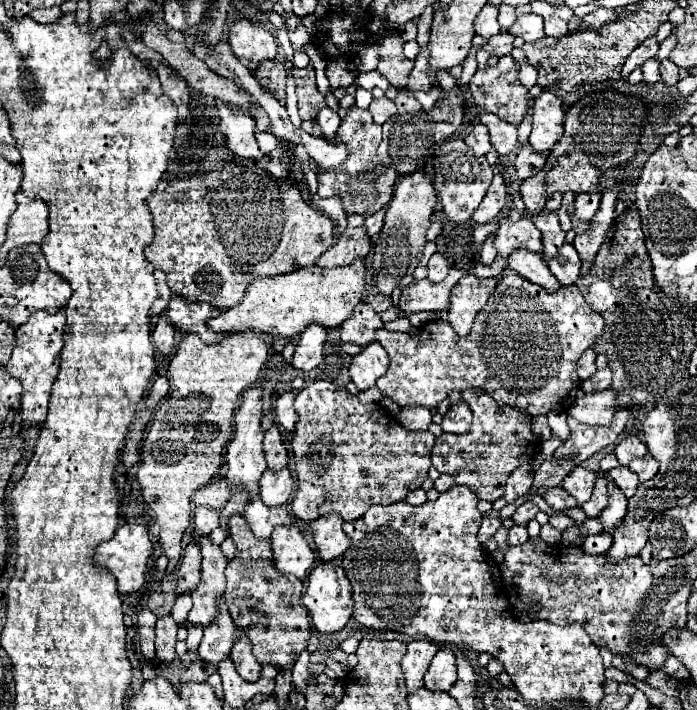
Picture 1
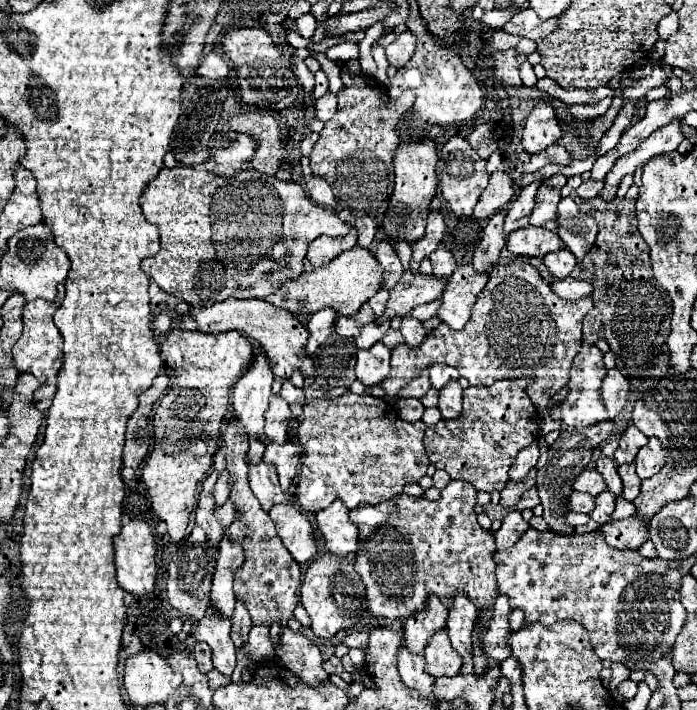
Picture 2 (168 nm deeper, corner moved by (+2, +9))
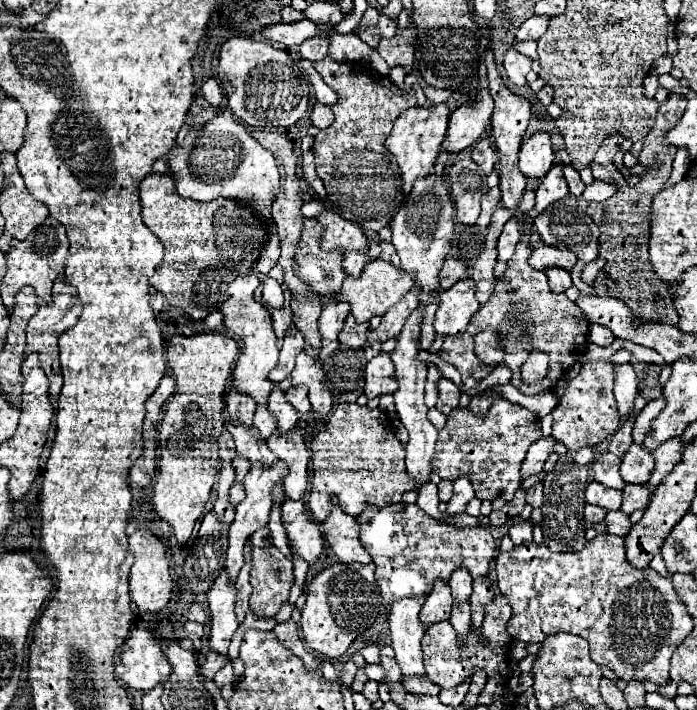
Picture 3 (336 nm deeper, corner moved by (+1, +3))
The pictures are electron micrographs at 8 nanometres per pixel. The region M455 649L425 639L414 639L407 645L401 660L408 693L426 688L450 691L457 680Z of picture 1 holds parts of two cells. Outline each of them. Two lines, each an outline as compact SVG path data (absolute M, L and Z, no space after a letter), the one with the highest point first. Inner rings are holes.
M414 639L409 642L406 654L401 660L401 669L404 673L408 693L414 693L422 689L423 676L425 676L430 661L438 652L439 647L437 643L425 639Z
M441 645L423 676L423 688L431 691L450 691L457 680L455 649Z

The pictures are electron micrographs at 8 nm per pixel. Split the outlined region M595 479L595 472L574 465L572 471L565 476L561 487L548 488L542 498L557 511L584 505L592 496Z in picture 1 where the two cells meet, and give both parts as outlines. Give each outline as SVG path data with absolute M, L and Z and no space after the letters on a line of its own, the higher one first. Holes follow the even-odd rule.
M574 465L572 471L565 476L561 487L569 496L575 498L581 506L590 500L595 486L595 479L595 472L586 470L580 465Z
M562 487L548 488L547 491L544 491L542 498L546 500L548 506L557 511L580 506L578 501L569 496Z

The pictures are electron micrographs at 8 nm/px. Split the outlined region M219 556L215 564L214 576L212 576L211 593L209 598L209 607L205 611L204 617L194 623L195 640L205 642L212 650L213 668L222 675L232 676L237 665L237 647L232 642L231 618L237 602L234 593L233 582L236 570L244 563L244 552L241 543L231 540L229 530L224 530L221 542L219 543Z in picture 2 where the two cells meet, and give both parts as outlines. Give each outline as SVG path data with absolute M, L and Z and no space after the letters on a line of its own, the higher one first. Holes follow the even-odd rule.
M228 529L224 530L218 548L219 556L212 576L209 606L222 617L231 619L237 602L233 582L236 570L244 563L244 552L241 543L231 540Z
M209 606L204 617L194 623L194 630L195 640L205 642L212 650L213 668L222 675L232 676L237 665L237 647L230 636L231 619Z

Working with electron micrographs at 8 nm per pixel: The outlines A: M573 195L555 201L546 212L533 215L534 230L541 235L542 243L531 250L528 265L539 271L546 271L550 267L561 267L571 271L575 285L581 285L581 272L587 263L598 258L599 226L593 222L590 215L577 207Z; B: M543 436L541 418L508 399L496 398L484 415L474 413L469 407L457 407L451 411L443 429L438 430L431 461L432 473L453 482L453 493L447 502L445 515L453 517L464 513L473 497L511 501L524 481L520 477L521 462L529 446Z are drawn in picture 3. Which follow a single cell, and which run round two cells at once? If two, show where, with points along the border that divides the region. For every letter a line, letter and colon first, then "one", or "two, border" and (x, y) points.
A: two, border (542, 243), (545, 242), (558, 248), (569, 249), (576, 257), (573, 269)
B: two, border (452, 481), (457, 477), (465, 476), (470, 481), (475, 496)

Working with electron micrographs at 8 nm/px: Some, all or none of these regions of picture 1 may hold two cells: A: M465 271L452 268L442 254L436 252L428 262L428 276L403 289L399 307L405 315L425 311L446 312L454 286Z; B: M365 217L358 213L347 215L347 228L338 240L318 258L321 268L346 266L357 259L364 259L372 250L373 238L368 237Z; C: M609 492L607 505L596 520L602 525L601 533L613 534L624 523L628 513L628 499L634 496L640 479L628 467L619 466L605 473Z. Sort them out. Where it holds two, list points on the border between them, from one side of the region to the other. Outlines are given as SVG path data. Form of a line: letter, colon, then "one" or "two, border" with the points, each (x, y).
A: two, border (451, 267), (440, 281), (434, 282), (427, 278)
B: one
C: two, border (607, 481), (611, 479), (627, 499)

